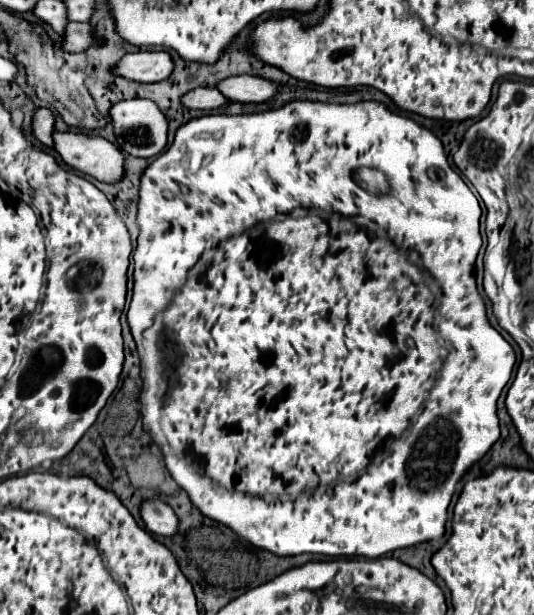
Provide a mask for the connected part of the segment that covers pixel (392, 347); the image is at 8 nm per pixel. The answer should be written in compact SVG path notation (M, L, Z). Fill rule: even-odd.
M292 101L292 103L286 103L286 105L284 105L284 107L280 107L280 109L272 109L272 111L264 111L264 113L254 113L254 115L204 115L204 117L198 117L198 119L192 119L192 121L188 121L188 123L186 123L186 125L182 125L182 127L180 127L180 129L178 129L178 131L176 131L176 137L174 137L174 143L172 143L172 145L170 145L170 149L168 149L168 151L166 151L166 153L162 153L162 155L160 155L160 157L158 157L158 159L156 159L156 161L154 161L154 163L150 163L150 165L148 165L148 169L146 169L146 173L144 173L144 175L142 175L142 181L140 181L140 199L138 199L138 225L140 225L140 235L138 235L138 245L136 245L136 253L134 253L134 259L136 259L136 263L134 263L134 273L132 273L132 277L134 277L134 291L132 291L132 301L130 301L130 307L128 307L128 315L126 315L126 317L128 317L128 325L130 325L130 331L132 331L132 337L133 337L133 338L134 338L134 341L135 341L135 343L136 343L136 347L137 347L137 351L138 351L138 354L139 354L139 353L140 353L140 354L139 354L139 356L140 356L140 355L142 355L142 356L140 356L140 369L141 369L141 372L140 372L140 375L141 375L141 377L142 377L142 380L143 380L143 384L142 384L142 389L141 389L141 394L140 394L140 396L139 396L139 401L141 401L141 402L140 402L140 405L141 405L141 413L144 413L144 427L146 427L146 429L148 429L148 431L150 431L150 433L152 433L152 437L154 437L154 441L156 441L156 443L158 443L158 445L160 445L160 449L162 449L162 453L164 453L164 459L166 459L166 465L168 465L168 469L170 469L170 473L172 473L172 477L174 477L174 479L176 479L176 483L178 483L178 485L180 485L180 487L182 487L182 489L186 489L186 491L188 491L188 495L190 495L190 499L192 499L192 501L194 501L194 505L196 505L196 507L198 507L198 509L200 509L200 511L202 511L202 513L204 513L204 515L210 515L210 517L212 517L212 519L216 519L216 521L220 521L220 523L224 523L224 525L228 525L228 527L232 527L232 529L234 529L234 531L236 531L236 533L238 533L238 535L242 535L242 537L244 537L244 539L248 539L248 541L250 541L250 543L252 543L252 545L256 545L256 547L260 547L260 549L266 549L266 551L272 551L272 553L276 553L276 555L298 555L298 553L320 553L320 555L330 555L330 557L356 557L356 555L358 555L358 557L368 557L368 559L376 559L376 557L382 557L382 555L386 555L386 553L390 553L390 551L396 551L396 549L402 549L402 547L412 547L412 545L416 545L416 543L422 543L422 541L430 541L430 539L440 539L440 537L442 537L442 535L444 535L444 523L446 523L446 511L448 511L448 505L450 505L450 499L452 499L452 495L454 495L454 489L456 489L456 483L458 483L458 481L460 481L460 477L462 477L462 475L464 475L464 471L468 471L468 469L470 469L470 467L472 467L472 465L474 465L474 463L476 463L476 461L478 461L478 459L482 459L482 457L484 457L484 455L486 455L486 453L488 453L488 449L490 449L490 447L492 447L492 443L494 443L494 441L496 441L496 437L498 437L498 435L500 435L500 427L498 427L498 417L496 417L496 401L498 401L498 397L500 397L500 391L502 391L502 389L504 389L504 385L506 385L506 383L508 383L508 379L510 379L510 373L512 373L512 367L514 367L514 363L516 363L516 355L514 355L514 349L512 349L512 345L510 345L510 343L508 343L508 341L506 341L506 339L504 339L504 337L502 337L502 335L500 335L500 333L498 333L498 331L496 331L496 329L494 329L494 327L492 327L492 325L490 325L490 323L488 323L488 317L486 317L486 305L484 305L484 299L482 299L482 295L480 295L480 293L478 293L478 289L476 289L476 279L474 279L474 273L472 273L472 269L474 269L474 261L476 261L476 255L478 255L478 251L480 251L480 247L482 247L482 235L480 235L480 213L482 213L482 211L480 211L480 205L478 205L478 199L476 199L476 197L474 197L474 193L472 193L472 191L470 191L470 189L468 189L468 185L466 185L466 183L464 183L464 181L462 181L462 179L460 179L460 175L458 175L458 173L456 173L456 171L454 171L454 169L452 169L452 167L450 167L450 165L448 165L448 159L446 159L446 153L444 153L444 147L442 147L442 143L440 143L440 139L438 139L438 137L436 137L436 135L434 135L434 133L432 133L432 131L428 131L428 129L426 129L426 127L422 127L422 125L418 125L418 123L416 123L416 121L414 121L414 119L410 119L410 117L402 117L402 115L398 115L398 113L394 113L394 111L390 111L390 109L388 109L388 107L386 107L386 105L384 105L384 103L380 103L380 101L360 101L360 103L354 103L354 105L332 105L332 103L314 103L314 101ZM362 165L364 165L364 167L376 167L376 169L380 169L380 171L382 171L382 173L384 173L384 175L386 175L386 179L388 179L388 183L390 183L390 191L388 191L388 193L386 193L386 195L370 195L370 193L366 193L366 191L362 191L362 189L360 189L360 187L358 187L358 185L356 185L356 183L354 183L354 179L352 179L352 173L354 173L354 169L356 169L356 167L362 167ZM300 207L302 207L302 209L320 209L320 211L334 211L334 213L336 213L336 217L328 217L328 219L326 219L326 217L318 217L318 215L306 215L306 217L290 217L290 213L292 213L292 211L294 211L294 209L300 209ZM276 215L284 215L284 217L286 217L286 219L282 219L282 221L274 221L274 219L276 219ZM356 215L362 215L362 217L366 217L366 219L370 219L370 221L374 221L374 223L378 223L378 227L380 227L380 235L384 235L384 237L378 237L378 235L376 235L376 231L372 231L372 229L362 229L362 227L358 227L358 225L356 225L356 223L354 223L354 221L352 221L352 219L354 219L354 217L356 217ZM208 249L216 249L216 253L214 253L214 259L212 259L212 261L210 261L210 265L208 265L208 267L206 267L206 269L204 269L204 271L202 271L202 273L200 273L200 275L188 275L188 269L192 269L192 267L194 267L194 265L196 265L196 263L198 263L198 259L200 259L200 257L202 257L202 251L208 251ZM400 249L402 249L402 251L410 251L410 249L414 249L414 251L416 251L416 253L418 253L418 255L420 255L420 261L422 261L422 265L424 265L424 267L426 267L426 271L424 271L424 269L420 269L420 267L416 267L416 265L410 265L410 263L408 263L408 261L406 261L406 253L402 253L402 251L400 251ZM428 275L432 275L432 277L434 277L434 279L436 279L436 281L438 281L438 285L440 285L440 289L442 289L442 296L441 296L441 297L440 297L440 298L438 298L438 299L437 299L437 300L436 300L436 301L435 301L435 307L436 307L436 315L434 315L434 321L432 321L432 323L434 323L434 325L430 325L430 305L434 305L434 295L432 295L432 293L430 293L430 289L428 289L428 287L426 287L426 283L424 283L424 281L426 281L426 279L428 279ZM165 310L166 310L166 315L164 315L164 319L166 319L166 329L170 329L170 339L168 339L168 331L166 331L166 335L164 335L164 341L162 341L162 343L161 343L161 332L162 332L162 330L161 330L161 331L160 331L160 332L159 332L159 334L156 334L156 337L155 337L155 334L153 334L153 333L152 333L152 332L153 332L153 329L152 329L152 328L153 328L153 323L154 323L154 320L155 320L155 319L156 319L156 318L157 318L157 317L162 317L162 318L163 318L163 313L164 313L164 311L165 311ZM434 327L436 327L436 329L438 329L438 333L440 333L440 337L442 337L442 341L446 341L446 343L450 343L450 345L452 345L452 351L450 351L450 353L448 353L448 355L446 355L446 357L444 357L444 359L442 359L442 353L446 353L446 345L442 345L442 341L438 341L438 333L434 333Z

